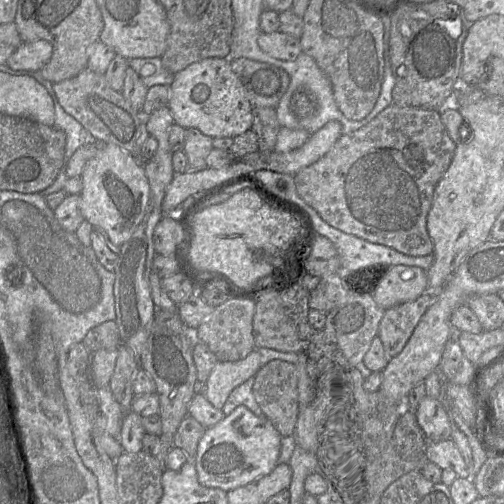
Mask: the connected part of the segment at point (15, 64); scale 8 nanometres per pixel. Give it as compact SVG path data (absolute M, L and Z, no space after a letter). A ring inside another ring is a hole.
M44 40L22 43L6 61L12 70L39 71L52 56L52 45Z

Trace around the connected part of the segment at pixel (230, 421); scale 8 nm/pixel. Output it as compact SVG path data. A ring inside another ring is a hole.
M238 406L216 425L206 428L193 459L198 481L208 488L225 492L245 486L272 472L278 464L282 436L266 418Z

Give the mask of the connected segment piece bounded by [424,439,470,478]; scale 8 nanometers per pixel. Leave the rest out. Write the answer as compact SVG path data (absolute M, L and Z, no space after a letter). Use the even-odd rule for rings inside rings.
M451 439L438 442L428 441L424 454L429 461L442 470L452 469L460 478L470 476L461 452Z

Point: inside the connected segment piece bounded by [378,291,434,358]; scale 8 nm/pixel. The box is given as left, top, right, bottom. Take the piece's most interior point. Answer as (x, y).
(398, 322)

